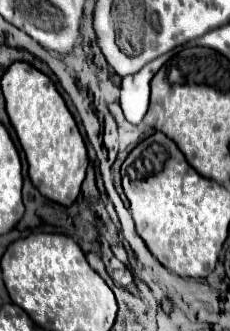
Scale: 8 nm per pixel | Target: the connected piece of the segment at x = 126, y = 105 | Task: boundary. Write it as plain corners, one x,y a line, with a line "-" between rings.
165,55
147,63
139,73
127,75
121,83
121,109
131,123
141,123
149,107
149,83
157,69
165,63

